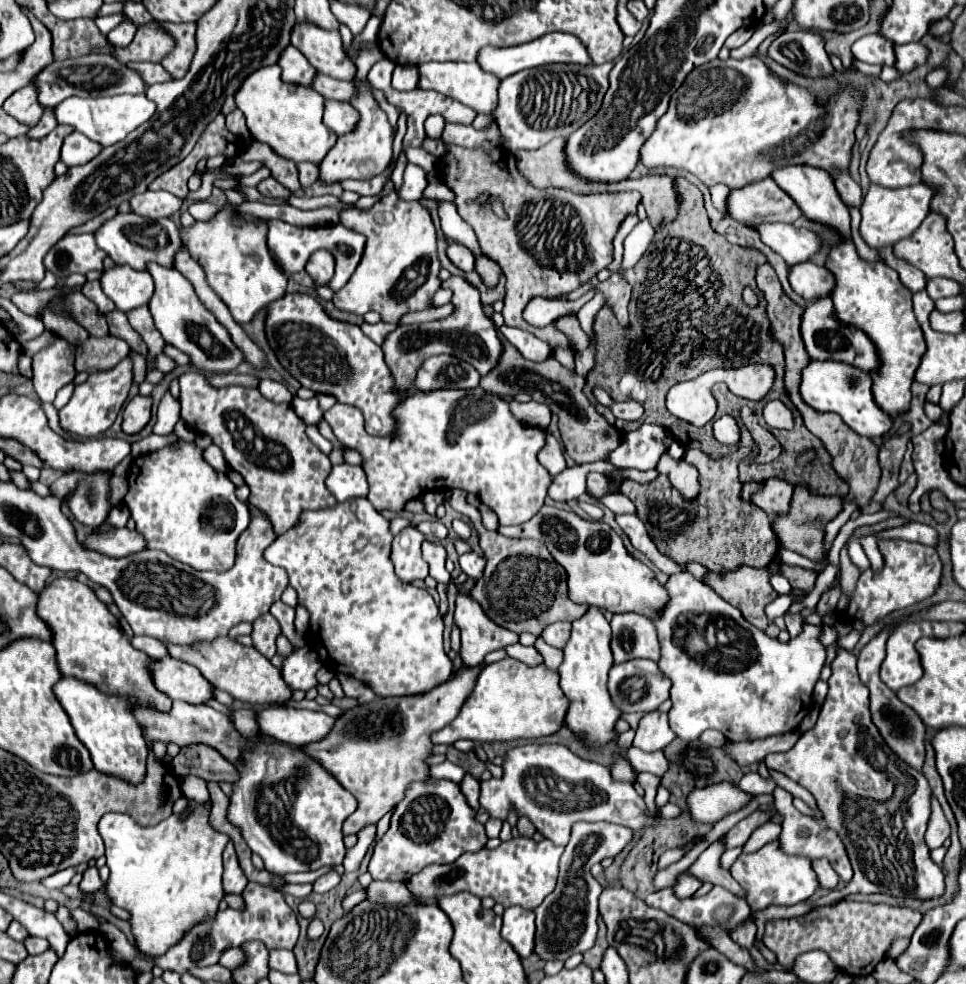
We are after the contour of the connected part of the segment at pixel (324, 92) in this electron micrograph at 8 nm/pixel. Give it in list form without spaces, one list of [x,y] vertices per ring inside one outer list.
[[[321,72],[315,74],[311,88],[315,88],[315,92],[319,92],[323,98],[331,98],[331,100],[349,100],[351,94],[355,94],[353,82],[335,80],[335,78],[325,76]]]

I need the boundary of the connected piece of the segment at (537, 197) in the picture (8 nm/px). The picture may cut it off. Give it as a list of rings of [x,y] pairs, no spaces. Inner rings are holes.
[[[451,144],[447,146],[447,154],[437,162],[437,178],[453,190],[459,216],[475,230],[483,256],[499,262],[507,278],[505,324],[533,332],[551,348],[557,344],[571,346],[567,336],[555,330],[553,324],[543,330],[529,326],[521,316],[523,308],[535,296],[557,298],[597,276],[613,260],[613,236],[623,218],[637,210],[637,202],[641,202],[639,192],[581,196],[563,188],[539,190],[519,172],[513,154],[503,152],[501,156],[501,148],[485,152],[483,148],[467,150]],[[481,194],[499,198],[507,216],[499,218],[493,214],[489,198],[479,202]],[[579,246],[583,246],[583,252]]]

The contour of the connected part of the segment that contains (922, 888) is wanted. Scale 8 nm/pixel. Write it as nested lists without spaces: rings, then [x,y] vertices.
[[[837,648],[837,656],[831,664],[833,674],[829,678],[829,692],[821,706],[817,724],[807,730],[799,742],[789,750],[781,754],[769,754],[765,758],[769,770],[781,772],[799,786],[807,788],[819,810],[823,812],[823,818],[827,822],[827,828],[833,828],[839,838],[843,840],[851,866],[853,866],[853,878],[843,890],[833,890],[824,897],[812,903],[801,902],[793,906],[769,906],[762,910],[752,911],[757,926],[756,939],[763,941],[765,924],[770,920],[789,919],[807,913],[816,906],[835,904],[841,898],[849,894],[875,894],[875,892],[887,892],[891,896],[913,896],[913,898],[935,898],[941,896],[945,890],[943,882],[943,870],[937,866],[931,856],[929,848],[925,844],[925,830],[931,816],[931,790],[925,780],[925,776],[905,764],[897,758],[895,752],[883,742],[881,734],[877,732],[875,724],[871,722],[869,714],[869,694],[867,688],[859,682],[857,668],[855,668],[855,656],[851,656],[847,650]]]

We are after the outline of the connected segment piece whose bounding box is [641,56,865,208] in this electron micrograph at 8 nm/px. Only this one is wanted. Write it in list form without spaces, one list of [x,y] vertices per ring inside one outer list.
[[[757,56],[743,60],[711,60],[695,68],[685,78],[683,86],[675,92],[675,98],[671,98],[671,106],[659,120],[655,134],[651,134],[651,138],[643,144],[641,162],[649,168],[685,168],[709,188],[715,184],[727,184],[731,190],[765,180],[777,168],[809,164],[813,168],[823,168],[825,172],[829,172],[835,182],[835,190],[847,208],[861,208],[861,186],[851,178],[849,162],[851,148],[855,144],[853,130],[859,124],[863,98],[865,94],[859,88],[841,84],[833,98],[819,104],[811,90],[785,82],[783,78],[773,74]]]

